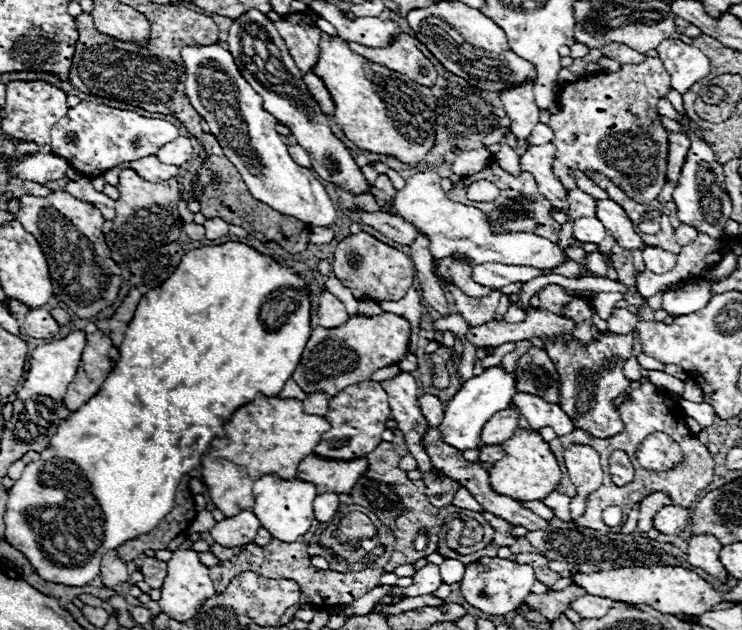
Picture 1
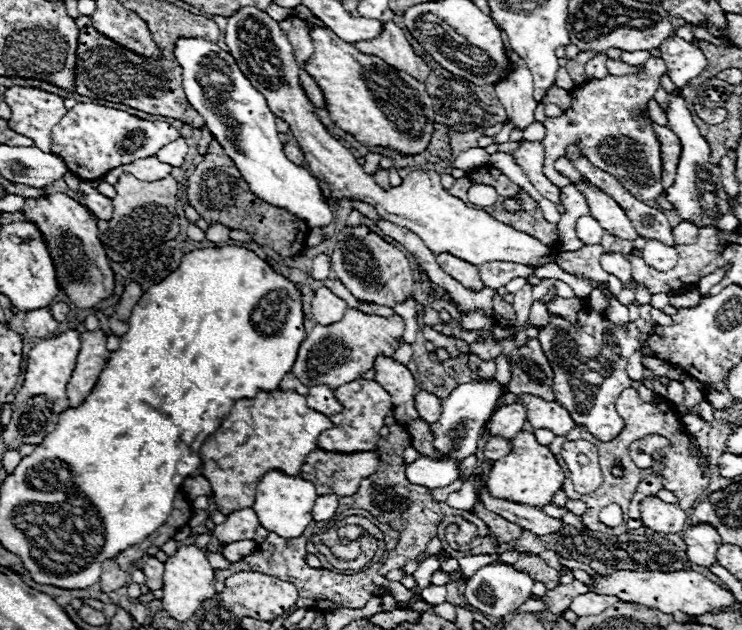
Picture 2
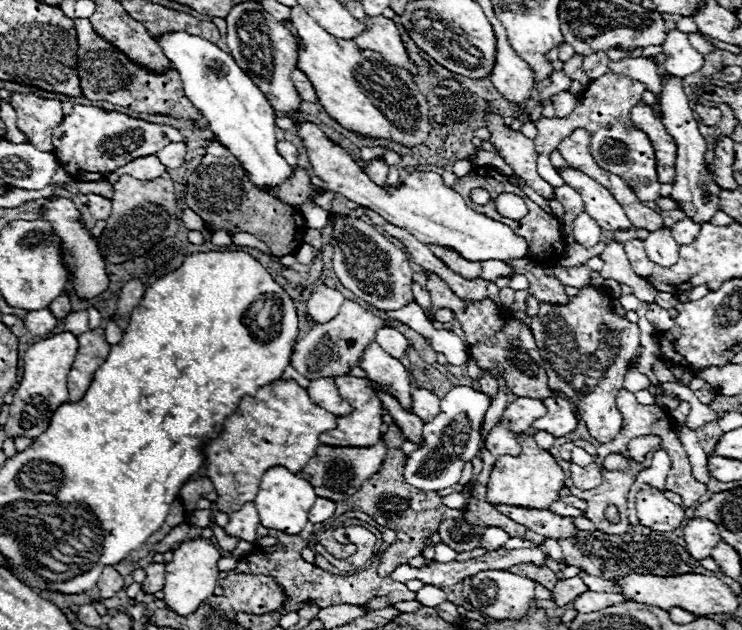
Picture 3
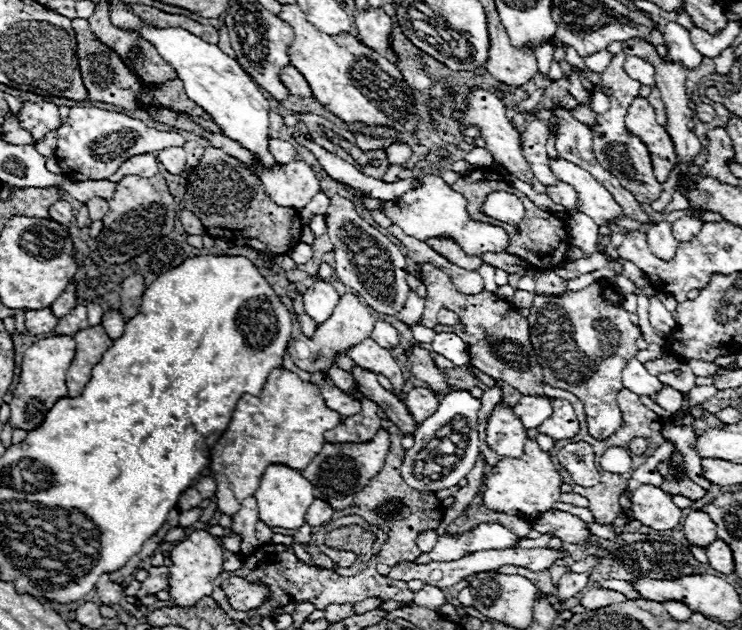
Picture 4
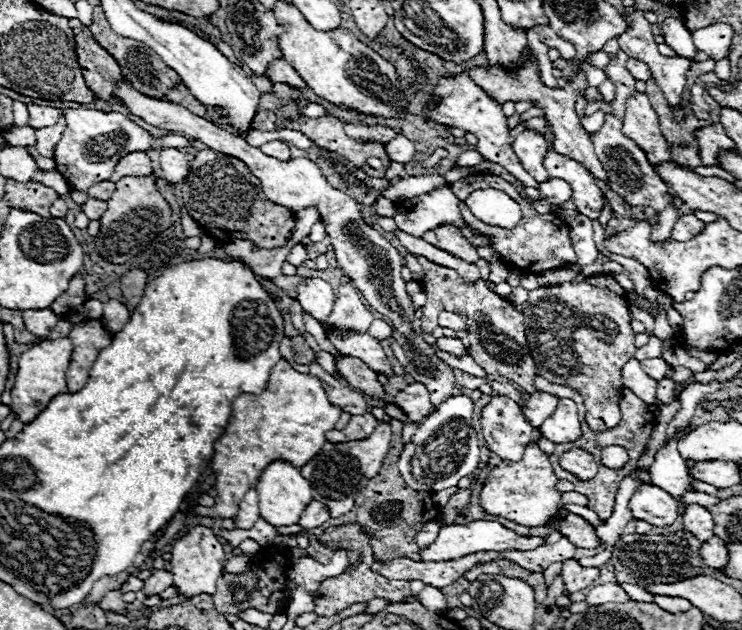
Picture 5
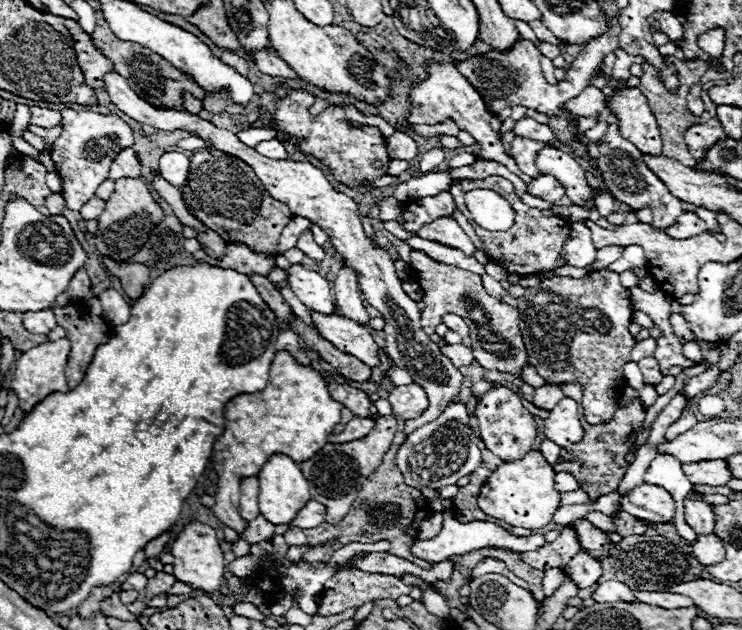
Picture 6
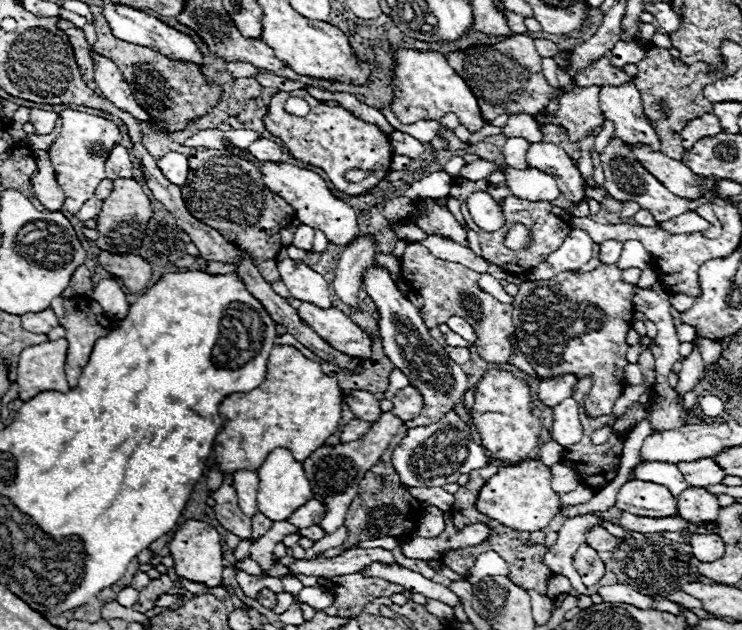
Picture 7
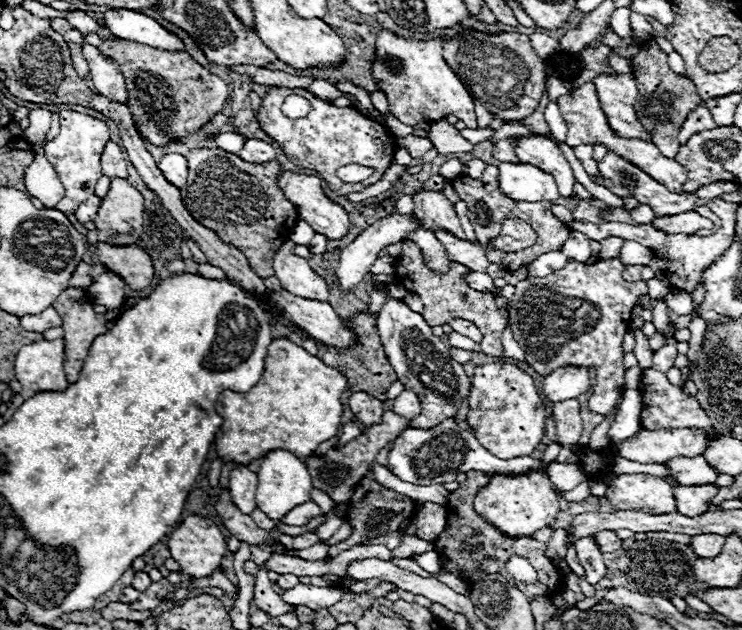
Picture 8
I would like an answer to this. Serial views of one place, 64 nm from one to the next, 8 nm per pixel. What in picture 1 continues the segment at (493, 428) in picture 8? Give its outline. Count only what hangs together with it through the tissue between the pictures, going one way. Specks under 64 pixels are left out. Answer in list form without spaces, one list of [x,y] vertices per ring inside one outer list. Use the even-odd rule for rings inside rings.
[[[484,446],[480,448],[480,454],[478,454],[478,464],[494,464],[502,458],[504,450],[500,446]]]

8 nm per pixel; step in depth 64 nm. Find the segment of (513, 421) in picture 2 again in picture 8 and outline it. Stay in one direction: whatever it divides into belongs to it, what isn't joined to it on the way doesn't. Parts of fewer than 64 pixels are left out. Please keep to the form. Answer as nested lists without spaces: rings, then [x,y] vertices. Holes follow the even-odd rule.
[[[564,368],[554,370],[554,374],[546,376],[542,382],[542,394],[548,402],[562,402],[566,398],[576,398],[578,394],[586,392],[590,386],[588,370],[582,368]]]

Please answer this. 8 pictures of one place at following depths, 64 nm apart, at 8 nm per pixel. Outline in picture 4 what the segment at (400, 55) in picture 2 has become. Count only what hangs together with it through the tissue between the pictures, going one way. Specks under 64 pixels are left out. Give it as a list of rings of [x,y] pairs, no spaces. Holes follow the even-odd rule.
[[[382,8],[378,10],[364,10],[354,14],[356,30],[358,30],[358,40],[388,58],[390,62],[398,62],[396,52],[392,50],[392,18],[384,14]]]

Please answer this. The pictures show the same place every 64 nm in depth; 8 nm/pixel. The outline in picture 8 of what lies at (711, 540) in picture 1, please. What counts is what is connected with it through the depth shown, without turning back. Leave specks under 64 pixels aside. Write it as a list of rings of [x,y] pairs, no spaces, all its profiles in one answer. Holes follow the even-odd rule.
[[[678,486],[674,488],[678,512],[688,518],[700,516],[710,510],[710,500],[716,496],[716,486]]]

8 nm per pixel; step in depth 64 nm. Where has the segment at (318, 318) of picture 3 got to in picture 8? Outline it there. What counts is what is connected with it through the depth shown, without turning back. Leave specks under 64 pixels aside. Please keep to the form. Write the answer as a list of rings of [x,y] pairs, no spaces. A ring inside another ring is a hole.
[[[286,240],[284,246],[280,246],[274,258],[276,278],[294,296],[328,302],[328,286],[324,278],[320,278],[304,258],[292,254],[294,246],[296,244],[292,240]]]

